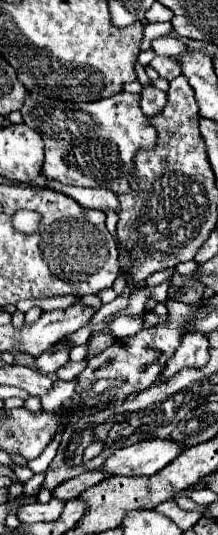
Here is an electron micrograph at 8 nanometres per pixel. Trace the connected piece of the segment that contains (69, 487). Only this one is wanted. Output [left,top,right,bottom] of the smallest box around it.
[51,471,109,501]

